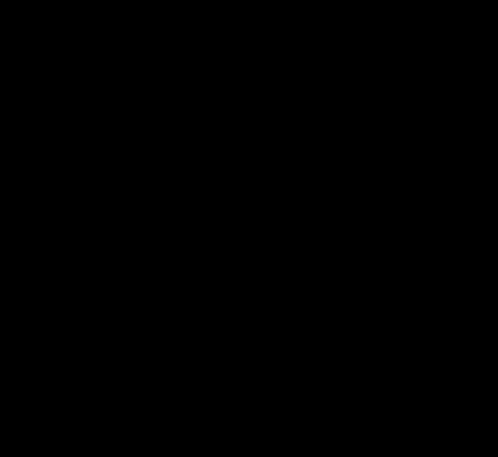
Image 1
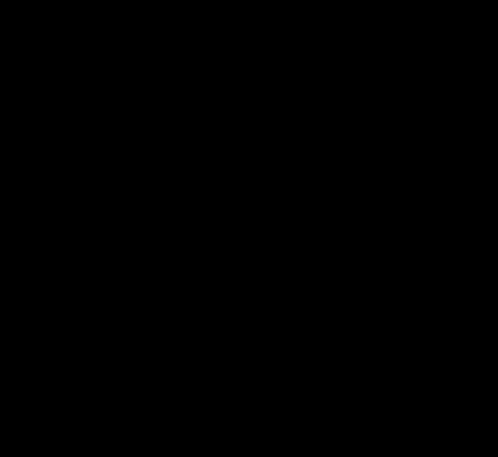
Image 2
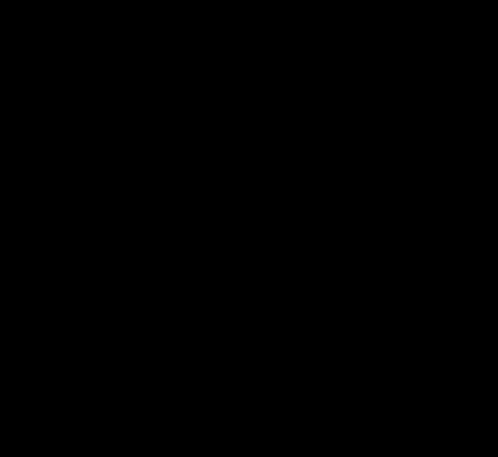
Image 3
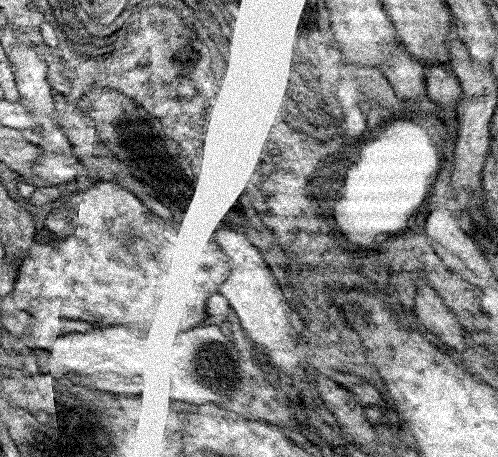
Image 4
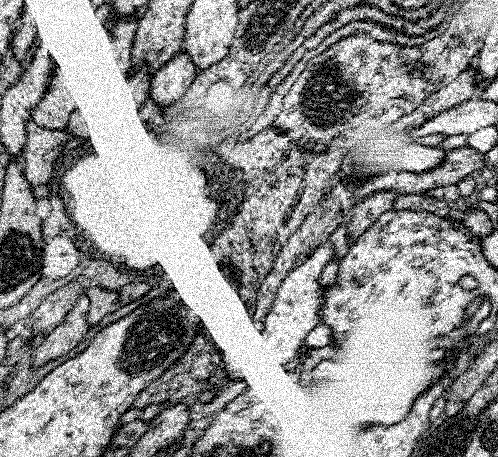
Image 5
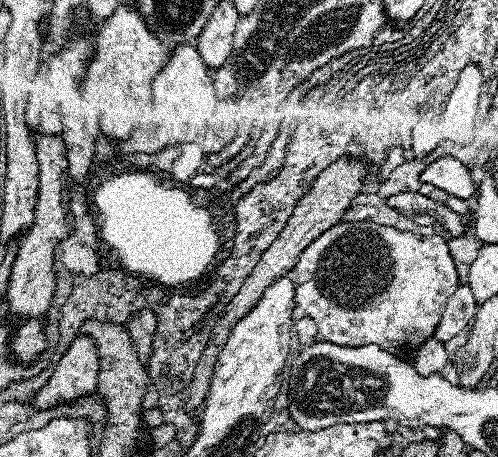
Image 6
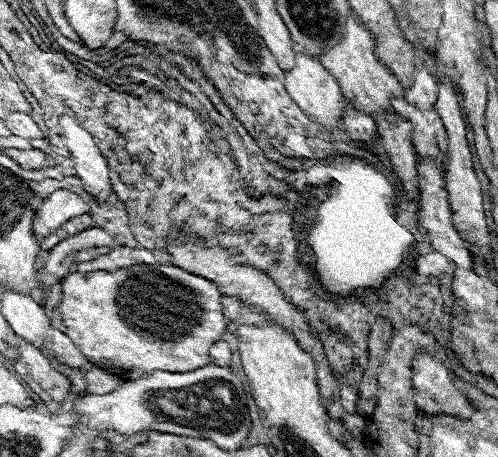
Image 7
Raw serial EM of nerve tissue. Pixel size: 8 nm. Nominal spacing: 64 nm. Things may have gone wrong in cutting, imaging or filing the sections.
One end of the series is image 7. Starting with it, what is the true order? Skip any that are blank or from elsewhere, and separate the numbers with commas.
7, 6, 4, 5

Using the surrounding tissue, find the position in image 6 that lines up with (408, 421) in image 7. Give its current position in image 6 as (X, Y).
(101, 427)

